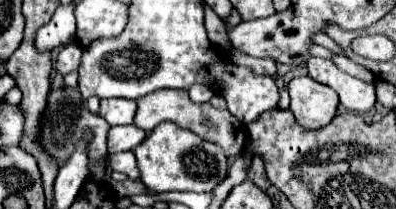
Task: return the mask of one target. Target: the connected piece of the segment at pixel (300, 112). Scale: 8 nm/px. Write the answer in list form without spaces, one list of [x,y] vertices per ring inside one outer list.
[[[295,77],[287,85],[291,95],[291,113],[305,129],[321,129],[333,121],[339,107],[337,93],[311,77]]]

